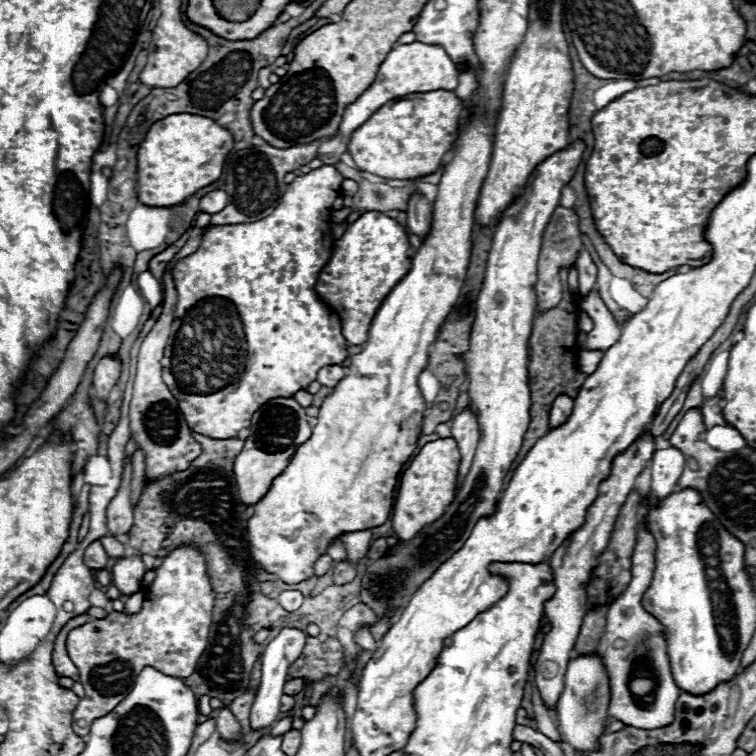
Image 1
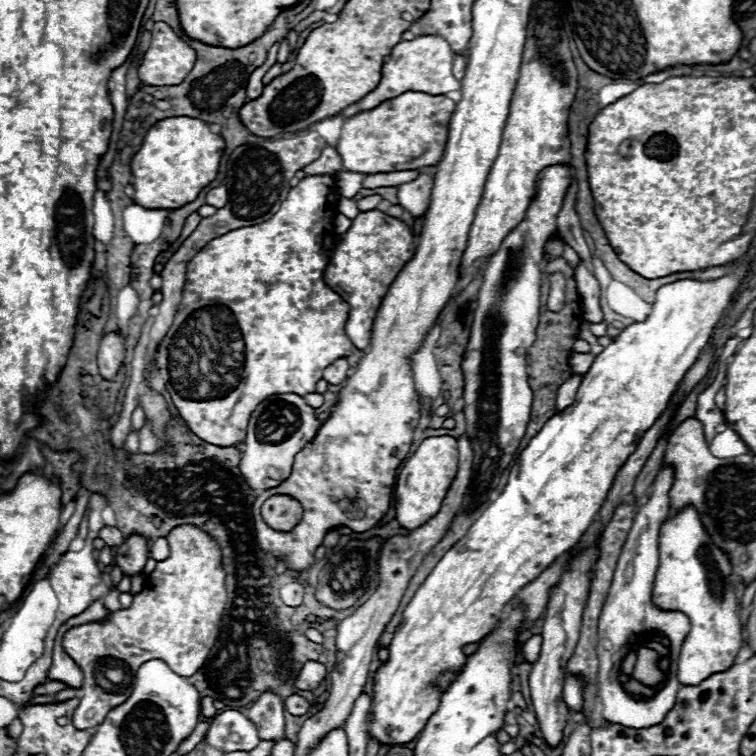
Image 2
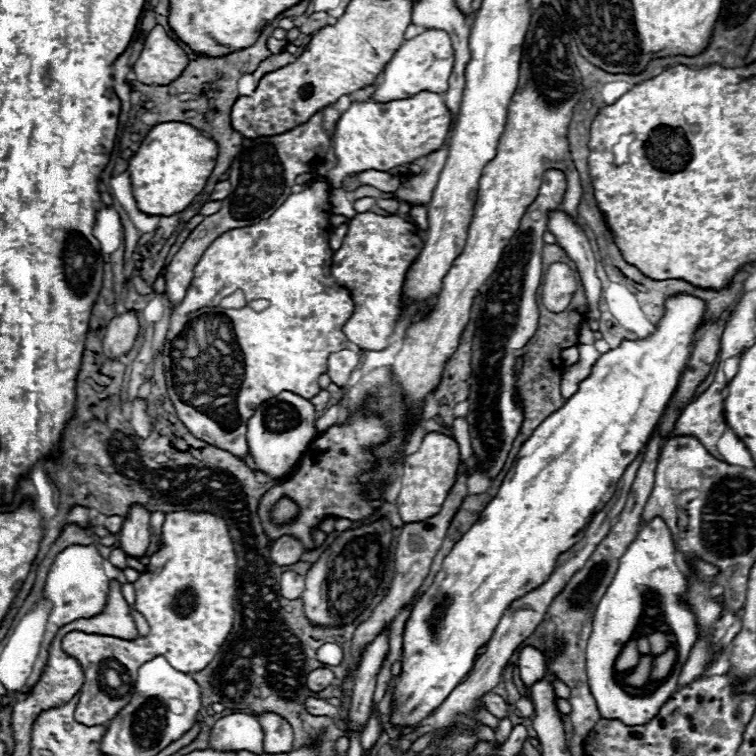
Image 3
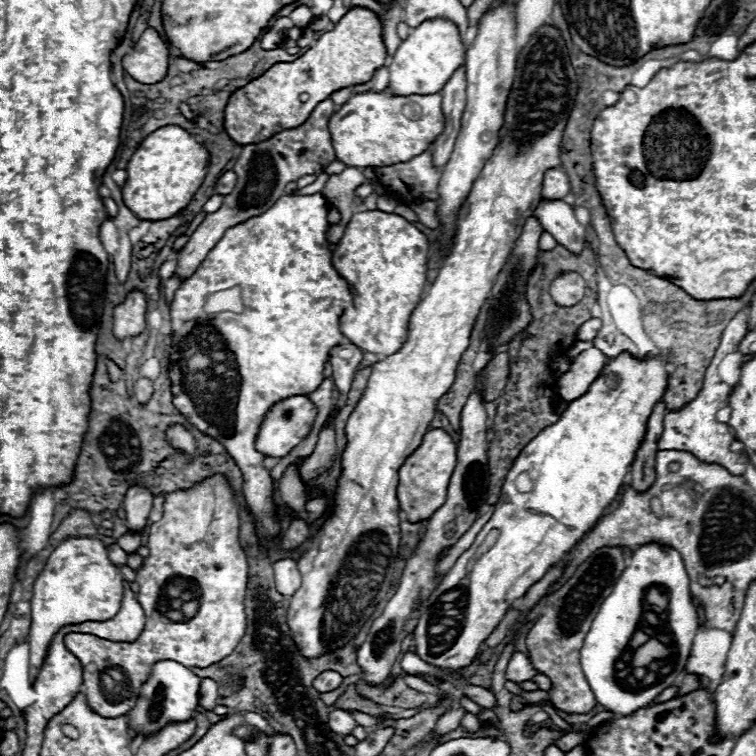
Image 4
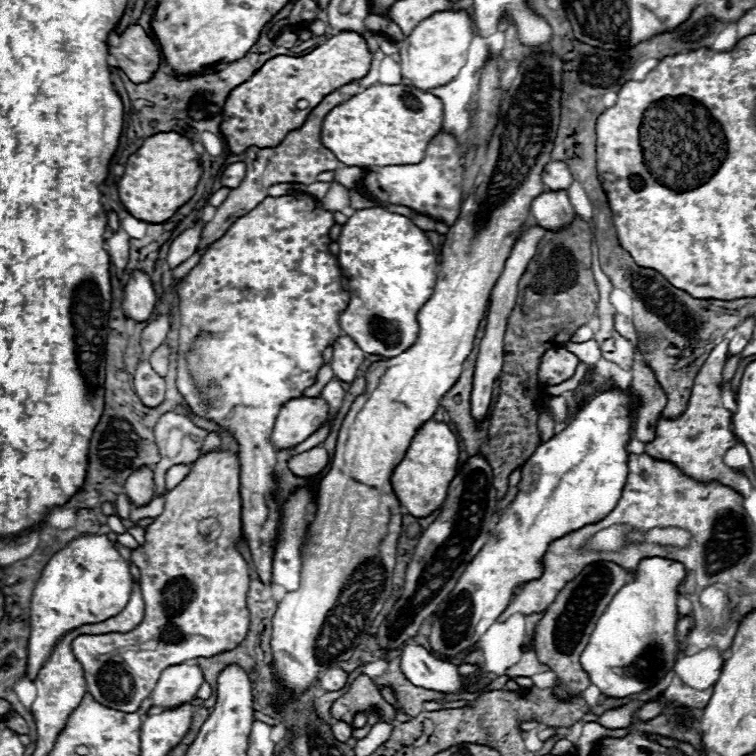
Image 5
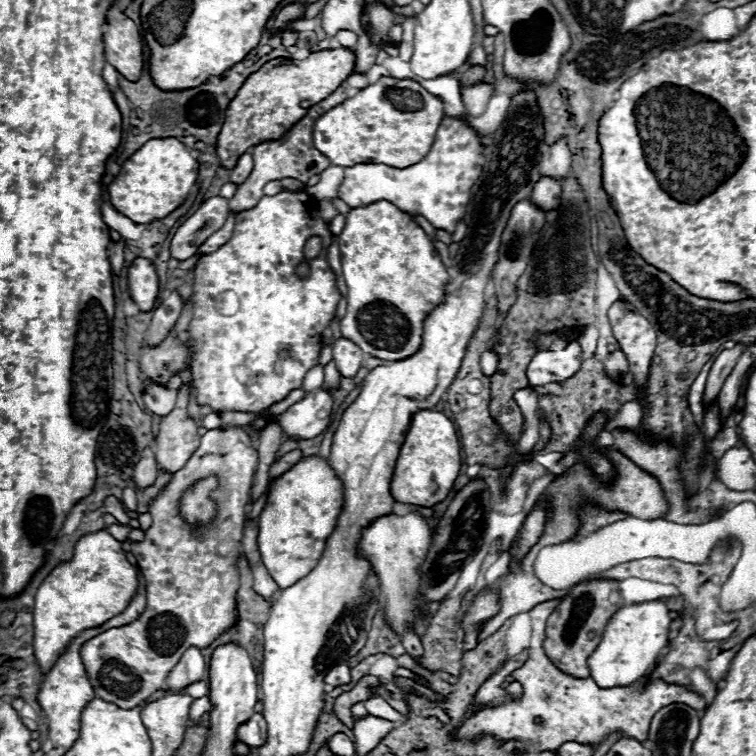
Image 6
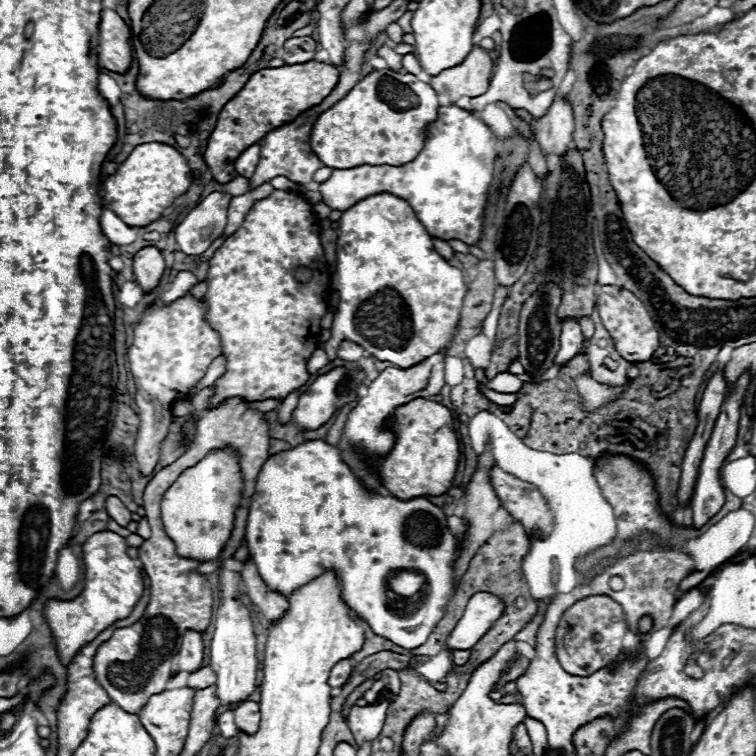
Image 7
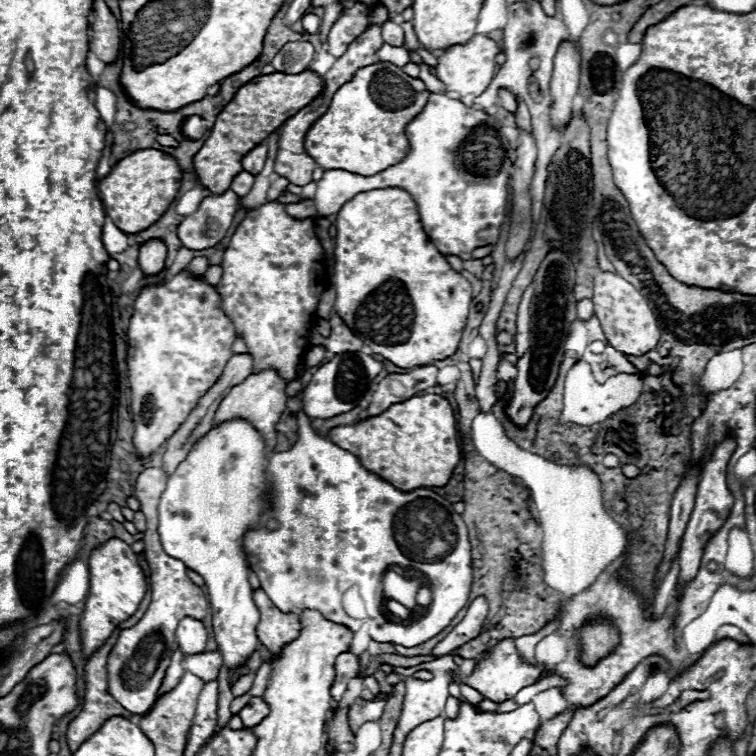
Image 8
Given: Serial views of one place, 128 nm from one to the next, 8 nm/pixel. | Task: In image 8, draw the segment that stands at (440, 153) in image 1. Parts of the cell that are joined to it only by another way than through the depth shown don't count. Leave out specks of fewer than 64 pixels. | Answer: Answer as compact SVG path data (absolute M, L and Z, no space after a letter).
M390 62L360 68L352 82L346 82L332 98L324 116L306 132L304 148L324 170L340 168L362 176L372 176L398 164L408 152L406 126L424 110L430 90L418 78L410 78Z

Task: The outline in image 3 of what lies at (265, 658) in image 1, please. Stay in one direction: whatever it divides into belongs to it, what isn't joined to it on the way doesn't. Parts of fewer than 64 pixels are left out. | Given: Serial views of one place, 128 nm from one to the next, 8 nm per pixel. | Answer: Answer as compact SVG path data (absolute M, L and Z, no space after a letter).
M266 712L266 714L256 714L256 720L264 730L264 750L268 754L292 750L292 740L294 740L292 726L282 716Z

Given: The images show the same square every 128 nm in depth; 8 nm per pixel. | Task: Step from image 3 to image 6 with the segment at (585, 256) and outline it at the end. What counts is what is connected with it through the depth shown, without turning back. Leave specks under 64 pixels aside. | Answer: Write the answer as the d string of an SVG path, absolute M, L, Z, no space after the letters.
M540 178L534 186L530 200L534 204L540 204L540 208L544 208L544 212L558 208L560 206L560 182L552 180L552 178Z

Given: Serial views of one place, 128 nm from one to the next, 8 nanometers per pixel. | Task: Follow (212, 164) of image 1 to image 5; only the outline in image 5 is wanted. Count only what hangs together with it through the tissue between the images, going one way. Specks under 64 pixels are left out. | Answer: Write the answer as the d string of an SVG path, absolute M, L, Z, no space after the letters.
M160 132L144 140L138 152L128 158L124 176L118 180L118 198L134 218L150 224L162 224L194 196L200 176L202 168L192 142L178 132Z

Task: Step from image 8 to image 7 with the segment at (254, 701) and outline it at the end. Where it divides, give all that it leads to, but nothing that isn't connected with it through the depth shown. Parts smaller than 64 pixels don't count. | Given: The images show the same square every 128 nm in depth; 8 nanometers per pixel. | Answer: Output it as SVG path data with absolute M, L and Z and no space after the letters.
M244 702L236 712L236 726L246 732L246 734L256 734L258 732L258 724L260 724L260 708L258 702Z

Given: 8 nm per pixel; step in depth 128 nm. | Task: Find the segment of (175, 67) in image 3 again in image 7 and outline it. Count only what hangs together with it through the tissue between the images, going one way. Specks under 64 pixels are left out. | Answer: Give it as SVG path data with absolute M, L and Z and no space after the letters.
M104 8L98 38L98 64L112 72L126 72L132 66L130 26L114 12Z

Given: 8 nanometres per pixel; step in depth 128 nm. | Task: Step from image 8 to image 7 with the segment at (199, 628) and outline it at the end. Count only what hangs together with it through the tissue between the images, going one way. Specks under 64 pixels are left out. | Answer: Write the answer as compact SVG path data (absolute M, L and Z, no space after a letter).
M186 632L182 636L182 646L178 652L178 664L176 664L176 672L196 672L198 668L202 668L204 662L204 642L202 642L202 634L200 632Z

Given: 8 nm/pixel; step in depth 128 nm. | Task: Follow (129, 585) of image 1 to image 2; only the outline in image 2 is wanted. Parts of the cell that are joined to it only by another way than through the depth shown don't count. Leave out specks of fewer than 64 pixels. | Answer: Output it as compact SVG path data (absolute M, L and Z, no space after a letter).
M134 534L122 546L116 548L114 562L116 562L116 566L120 566L122 574L132 578L132 576L136 576L136 574L140 574L144 570L144 564L146 564L148 558L150 558L148 540Z

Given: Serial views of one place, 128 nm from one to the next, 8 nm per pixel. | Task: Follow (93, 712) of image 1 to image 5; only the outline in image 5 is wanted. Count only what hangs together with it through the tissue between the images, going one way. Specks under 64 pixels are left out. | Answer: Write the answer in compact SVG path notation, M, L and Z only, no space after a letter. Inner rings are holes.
M210 452L202 458L198 458L192 464L190 474L174 486L164 496L164 512L146 528L146 542L144 546L138 546L132 552L132 562L140 570L140 590L146 604L146 614L140 626L136 626L132 632L126 634L114 634L114 636L92 636L82 634L72 640L72 652L76 660L82 664L86 674L86 686L92 698L108 708L120 710L120 712L136 712L156 686L160 672L172 664L180 664L194 658L210 658L226 650L234 650L244 636L248 634L250 626L250 612L246 604L248 594L248 564L242 558L242 554L236 550L236 542L242 536L242 506L240 506L240 464L236 454L232 452ZM204 518L216 518L222 524L222 534L214 542L206 542L198 534L198 522ZM106 664L120 664L130 676L128 684L132 688L120 688L122 678L114 678L114 688L106 688L102 692L100 686L100 674Z

